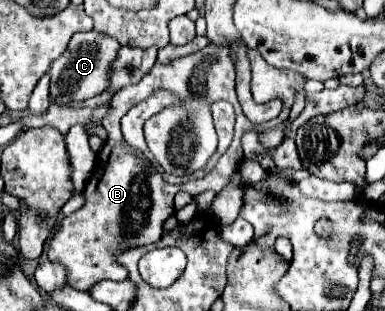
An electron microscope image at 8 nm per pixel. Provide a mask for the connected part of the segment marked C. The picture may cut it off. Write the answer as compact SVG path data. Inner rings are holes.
M97 30L73 34L65 54L61 54L61 58L57 58L49 68L49 74L51 74L49 94L55 98L55 104L61 108L67 108L69 102L83 102L107 90L109 66L113 64L113 58L117 58L119 48L121 44L115 38L101 34Z

